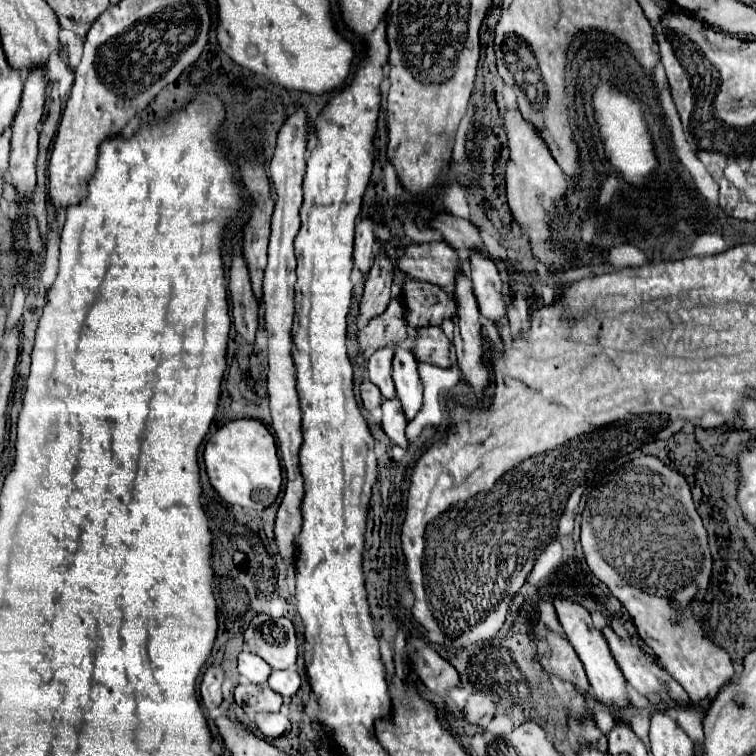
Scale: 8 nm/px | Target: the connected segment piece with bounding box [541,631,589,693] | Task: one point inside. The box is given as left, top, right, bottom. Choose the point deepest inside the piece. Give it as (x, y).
(563, 663)

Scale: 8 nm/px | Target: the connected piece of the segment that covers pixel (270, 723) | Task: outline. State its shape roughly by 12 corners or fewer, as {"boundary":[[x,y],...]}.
{"boundary":[[257,713],[255,725],[265,739],[291,731],[281,713]]}

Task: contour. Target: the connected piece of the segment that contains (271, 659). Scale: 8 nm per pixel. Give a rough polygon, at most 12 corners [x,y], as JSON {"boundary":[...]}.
{"boundary":[[253,617],[245,649],[273,669],[295,667],[291,619]]}

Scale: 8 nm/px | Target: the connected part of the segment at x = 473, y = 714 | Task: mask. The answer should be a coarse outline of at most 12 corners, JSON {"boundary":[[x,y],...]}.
{"boundary":[[473,693],[463,715],[473,725],[489,725],[495,715],[493,699]]}

